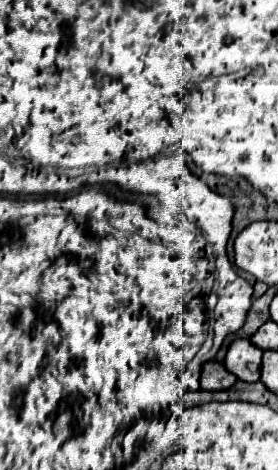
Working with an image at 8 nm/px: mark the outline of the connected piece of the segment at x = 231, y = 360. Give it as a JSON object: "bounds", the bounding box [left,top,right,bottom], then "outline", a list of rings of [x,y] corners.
{"bounds":[224,339,262,383],"outline":[[[236,339],[228,353],[226,353],[226,361],[224,361],[226,369],[230,373],[234,373],[240,381],[246,383],[256,383],[260,381],[260,365],[262,365],[262,351],[256,351],[256,347],[252,347],[250,339]]]}

